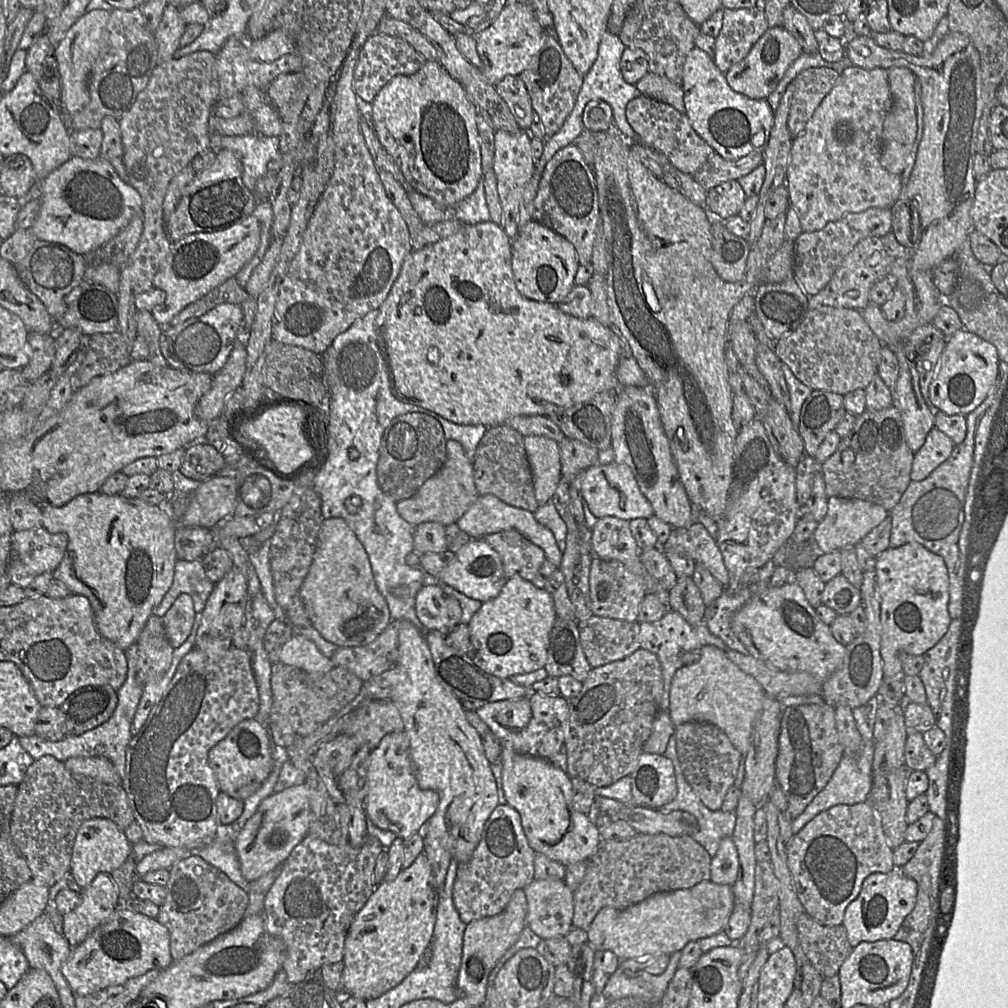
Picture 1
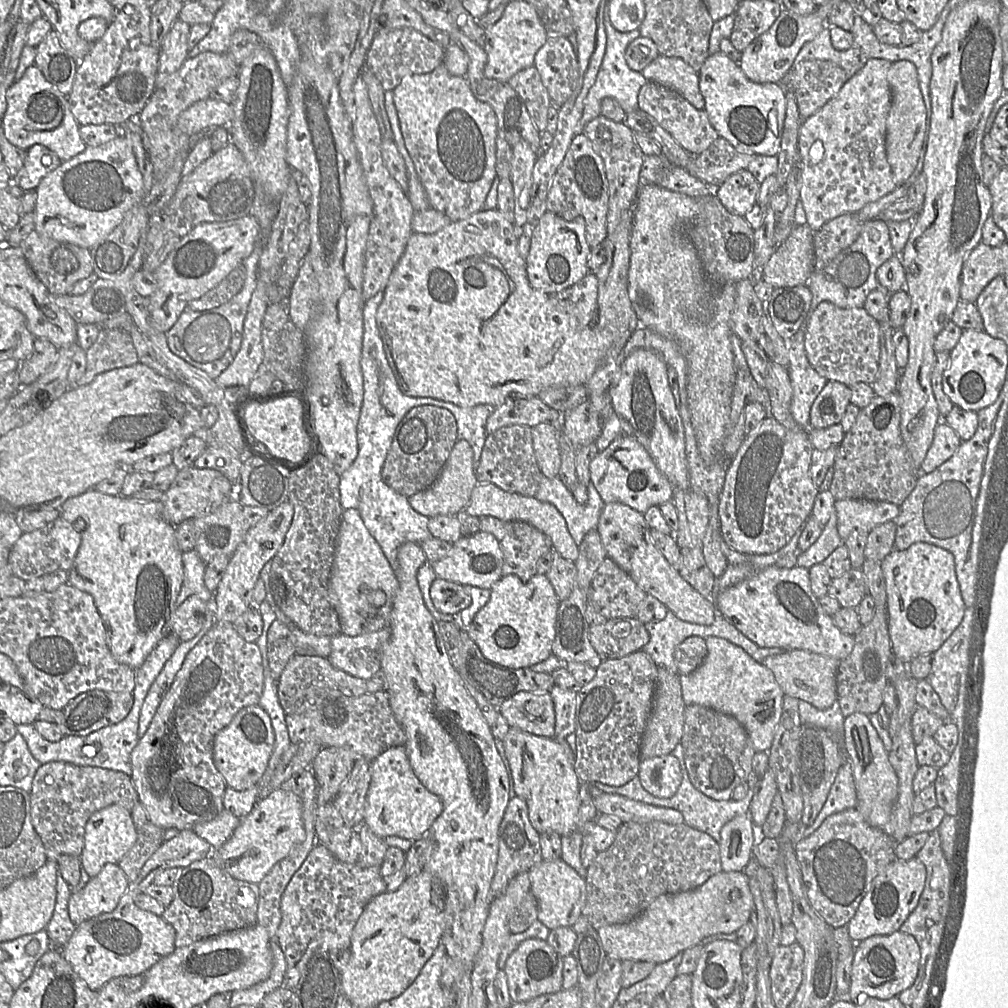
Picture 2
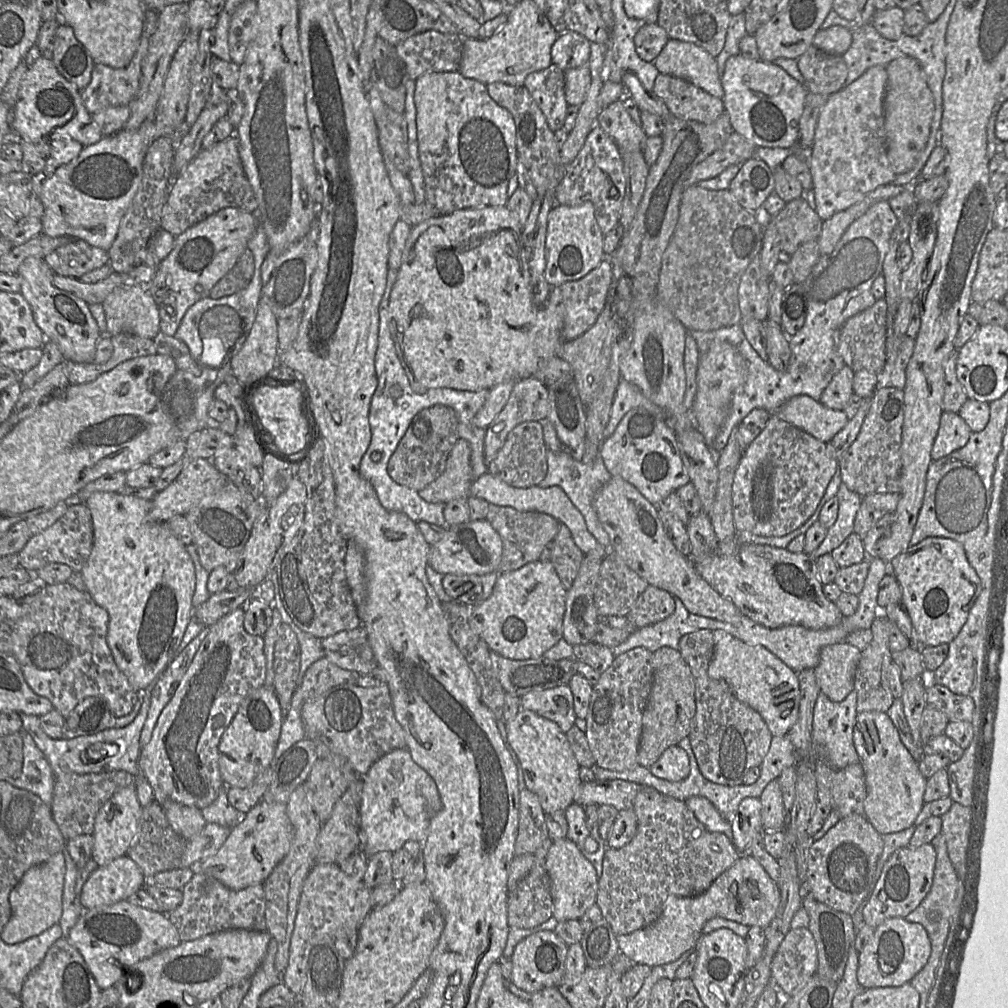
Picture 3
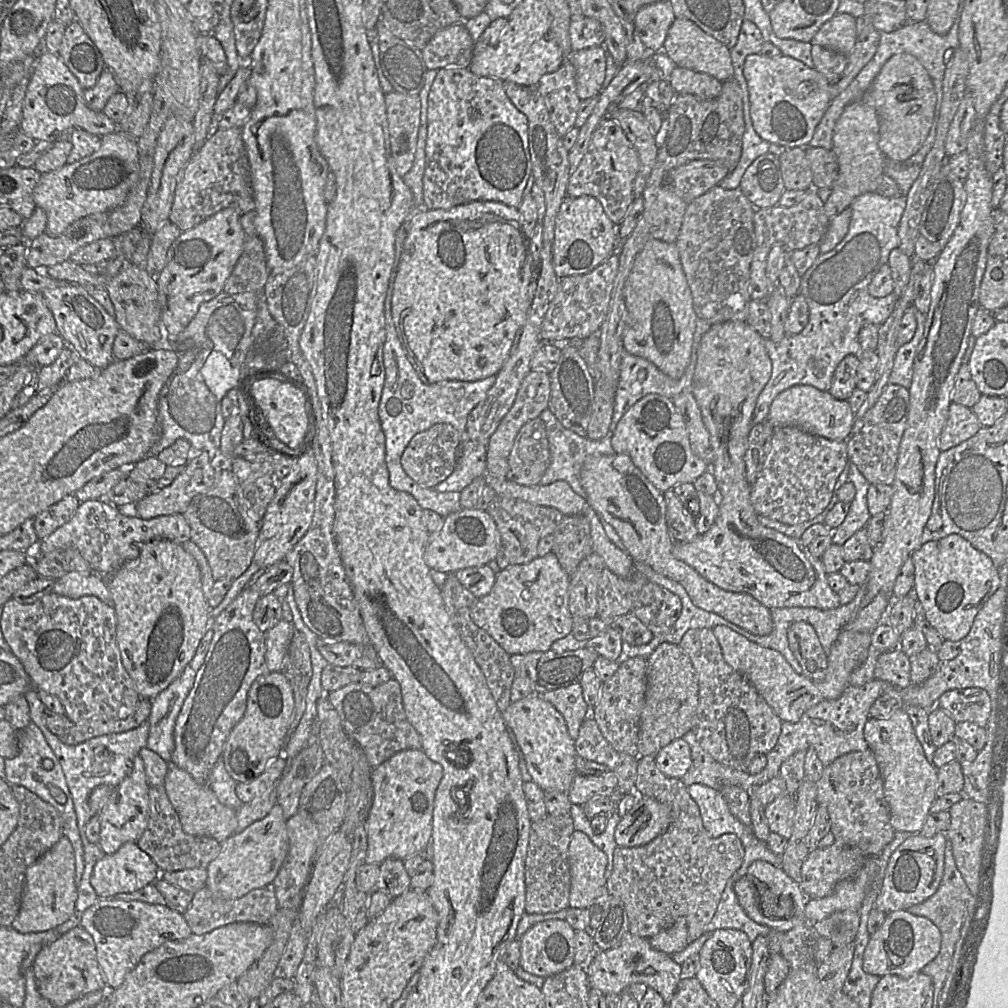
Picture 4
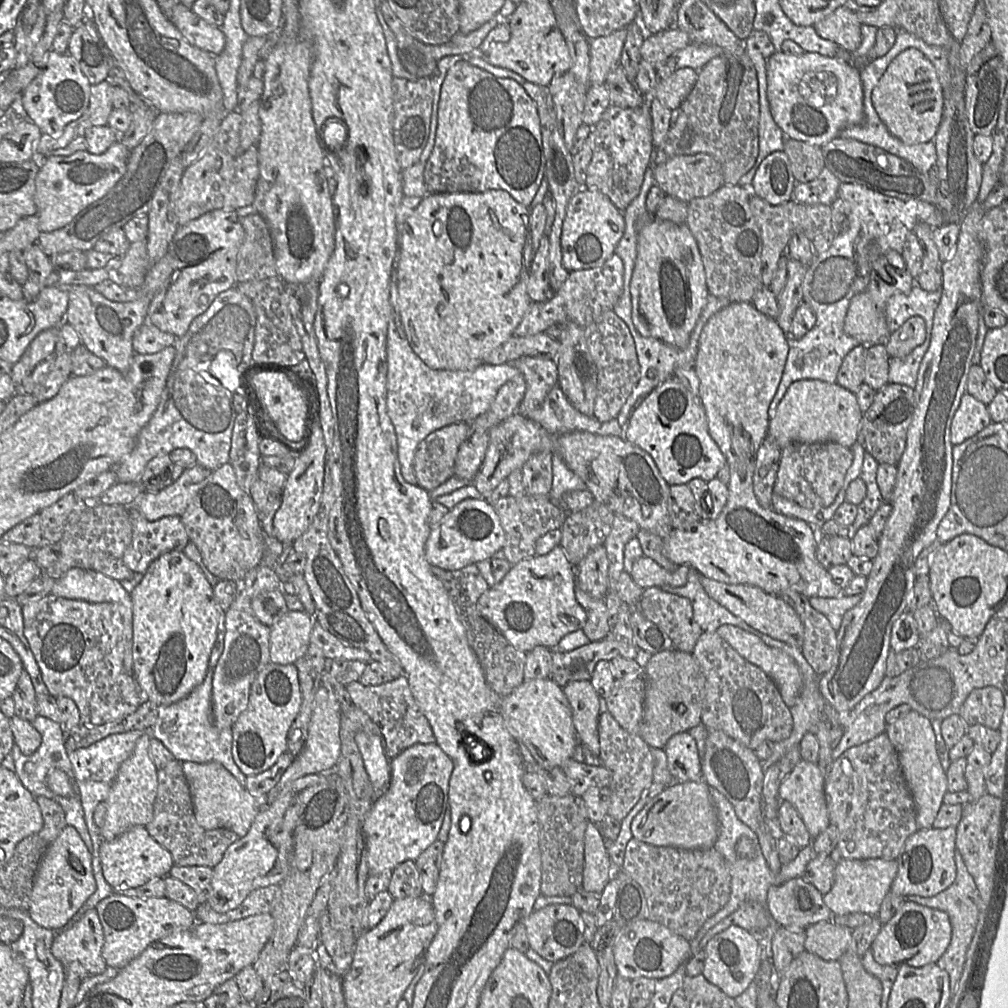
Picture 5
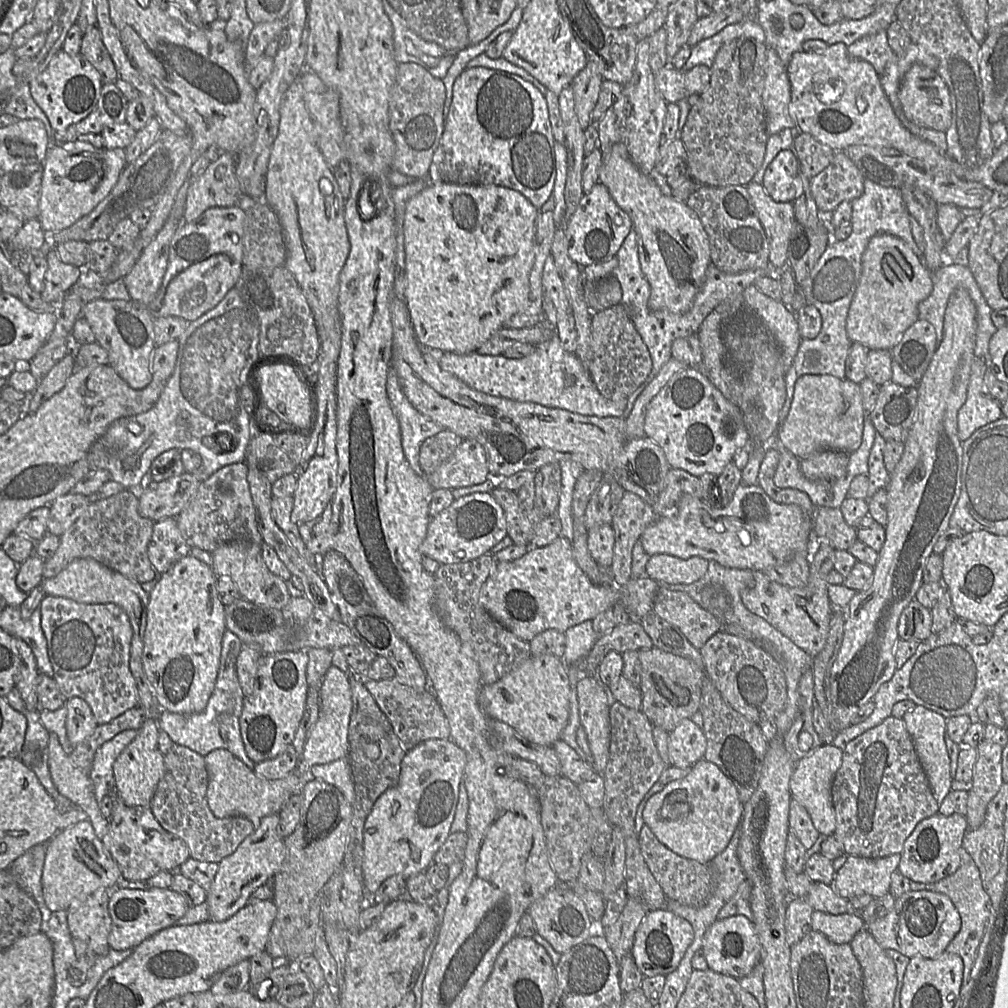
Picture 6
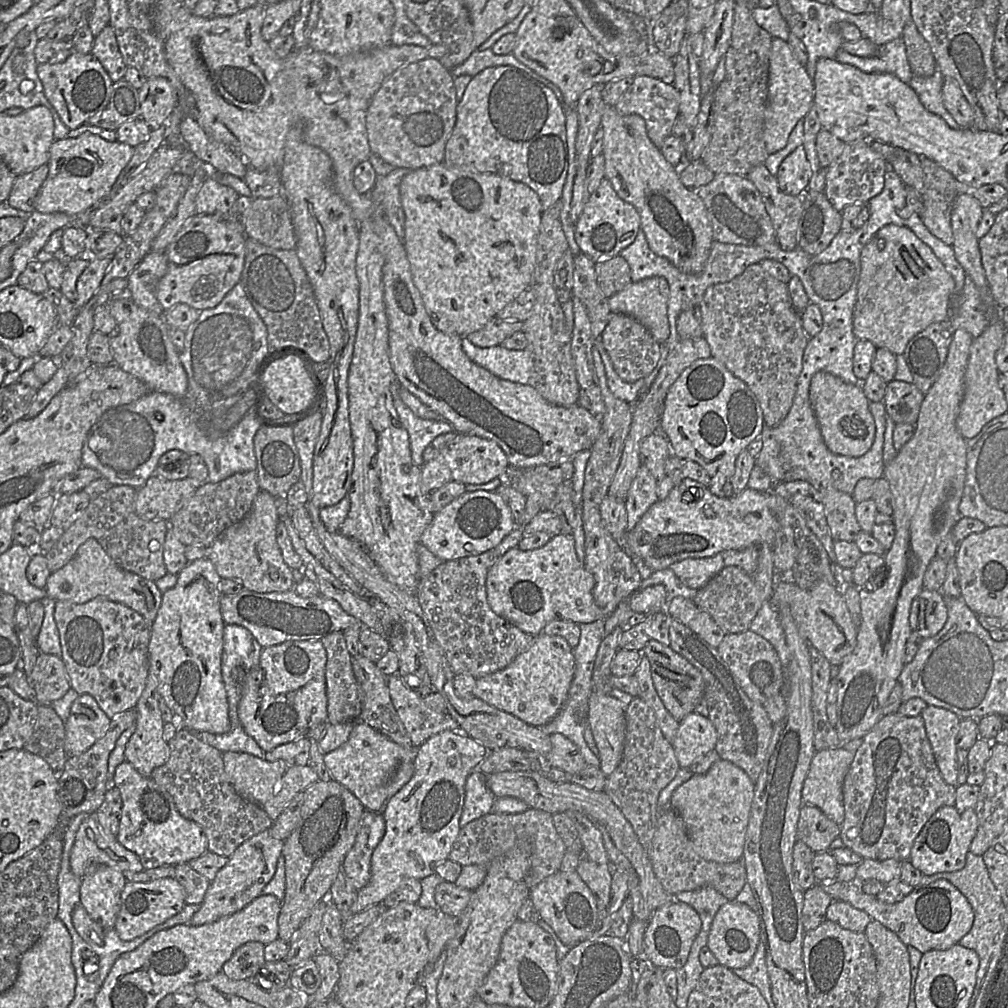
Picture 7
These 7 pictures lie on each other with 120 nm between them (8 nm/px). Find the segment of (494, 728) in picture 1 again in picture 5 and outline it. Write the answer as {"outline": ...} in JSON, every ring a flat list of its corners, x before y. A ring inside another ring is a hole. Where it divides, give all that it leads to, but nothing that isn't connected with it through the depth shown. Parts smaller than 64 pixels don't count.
{"outline":[[589,680,571,682,563,687,563,692,571,705,578,743,584,744,592,754,599,756,599,694]]}

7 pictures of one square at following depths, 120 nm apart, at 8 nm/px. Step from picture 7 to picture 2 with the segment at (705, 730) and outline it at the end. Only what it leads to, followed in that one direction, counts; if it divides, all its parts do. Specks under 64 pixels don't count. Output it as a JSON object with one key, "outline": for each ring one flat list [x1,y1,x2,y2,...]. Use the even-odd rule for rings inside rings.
{"outline":[[672,754,641,760,637,776,643,788,659,798,674,796,682,782,679,760]]}

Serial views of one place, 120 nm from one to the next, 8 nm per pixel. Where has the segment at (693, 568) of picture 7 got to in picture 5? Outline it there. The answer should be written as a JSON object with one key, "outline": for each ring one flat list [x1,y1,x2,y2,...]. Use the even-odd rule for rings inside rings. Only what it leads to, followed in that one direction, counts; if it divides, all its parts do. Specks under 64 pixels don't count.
{"outline":[[649,557,638,558,629,573,633,581,643,589,651,587,672,586,680,587,688,581,691,567,679,565,673,572,662,568,656,561]]}

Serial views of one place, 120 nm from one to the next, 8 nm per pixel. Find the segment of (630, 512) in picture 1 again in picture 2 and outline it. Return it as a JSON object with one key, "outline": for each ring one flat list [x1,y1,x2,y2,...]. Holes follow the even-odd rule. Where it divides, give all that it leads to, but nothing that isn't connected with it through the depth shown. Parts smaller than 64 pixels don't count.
{"outline":[[632,434,619,435,604,451,599,452,590,464,590,482,605,504,619,502,645,513,653,506,660,506,672,499,675,489,660,472,647,449]]}

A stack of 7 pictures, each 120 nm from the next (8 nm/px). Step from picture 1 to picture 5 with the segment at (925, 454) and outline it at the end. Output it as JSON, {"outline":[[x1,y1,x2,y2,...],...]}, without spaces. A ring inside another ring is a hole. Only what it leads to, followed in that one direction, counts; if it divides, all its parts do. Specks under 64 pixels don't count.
{"outline":[[965,392,951,423,951,442,958,445,992,422,987,404]]}

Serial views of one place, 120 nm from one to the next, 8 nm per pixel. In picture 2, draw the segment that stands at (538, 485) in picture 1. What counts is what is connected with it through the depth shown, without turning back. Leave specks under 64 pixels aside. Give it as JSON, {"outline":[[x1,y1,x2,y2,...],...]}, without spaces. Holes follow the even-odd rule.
{"outline":[[548,422,536,425,532,428,532,441,541,474,547,478,558,476,561,454,556,426]]}

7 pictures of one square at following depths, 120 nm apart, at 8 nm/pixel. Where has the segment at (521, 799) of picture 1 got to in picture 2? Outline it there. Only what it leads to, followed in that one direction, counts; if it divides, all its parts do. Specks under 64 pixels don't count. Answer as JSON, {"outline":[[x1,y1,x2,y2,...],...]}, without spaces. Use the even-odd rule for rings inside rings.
{"outline":[[509,727,503,740,508,761,513,797,518,796,528,807,528,817,541,835,556,832,561,837,579,832,593,839,597,852,608,849,614,842,616,831,599,826,596,821,583,821,578,811,580,780,565,754,562,744,554,737,537,736,516,727]]}

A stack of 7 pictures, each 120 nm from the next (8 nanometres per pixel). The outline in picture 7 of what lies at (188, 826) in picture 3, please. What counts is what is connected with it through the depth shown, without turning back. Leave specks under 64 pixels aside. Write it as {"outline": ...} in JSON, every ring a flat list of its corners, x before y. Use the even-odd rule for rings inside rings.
{"outline":[[243,752,223,753,224,772,235,791,245,800,261,806,273,822,300,792,319,780,310,765,291,765,283,760,267,761]]}

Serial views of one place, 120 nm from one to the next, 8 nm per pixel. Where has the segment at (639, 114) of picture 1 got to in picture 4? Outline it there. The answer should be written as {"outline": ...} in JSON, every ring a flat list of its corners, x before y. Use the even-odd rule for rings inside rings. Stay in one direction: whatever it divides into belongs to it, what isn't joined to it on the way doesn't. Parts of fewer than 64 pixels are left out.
{"outline":[[675,67,667,78,676,95,691,94,703,99,719,95,722,82,714,77,684,67]]}

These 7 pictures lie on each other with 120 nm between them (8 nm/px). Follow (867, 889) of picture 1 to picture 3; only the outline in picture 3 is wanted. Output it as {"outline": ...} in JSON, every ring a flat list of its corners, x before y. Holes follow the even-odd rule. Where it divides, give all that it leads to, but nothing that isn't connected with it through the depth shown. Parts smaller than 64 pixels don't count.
{"outline":[[931,843,918,848,906,846,896,850,884,864,863,907,863,922,876,928,886,919,904,918,916,909,931,889,935,864,936,851]]}

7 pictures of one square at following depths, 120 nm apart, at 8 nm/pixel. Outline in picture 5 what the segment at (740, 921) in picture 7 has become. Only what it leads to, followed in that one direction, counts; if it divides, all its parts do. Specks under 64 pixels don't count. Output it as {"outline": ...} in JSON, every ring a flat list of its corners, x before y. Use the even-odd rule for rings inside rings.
{"outline":[[732,925,715,935,704,947,705,962,702,975,731,998,742,994,756,980,762,962,762,949,758,939,747,930]]}

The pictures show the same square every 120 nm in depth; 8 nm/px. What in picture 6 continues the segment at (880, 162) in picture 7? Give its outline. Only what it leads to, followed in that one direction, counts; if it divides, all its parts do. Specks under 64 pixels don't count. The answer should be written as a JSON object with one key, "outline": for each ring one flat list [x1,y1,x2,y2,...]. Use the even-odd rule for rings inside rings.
{"outline":[[836,151,831,163,807,180,806,187,819,212,828,215,841,202,852,202,859,198,864,191,864,180,860,170,844,151]]}

